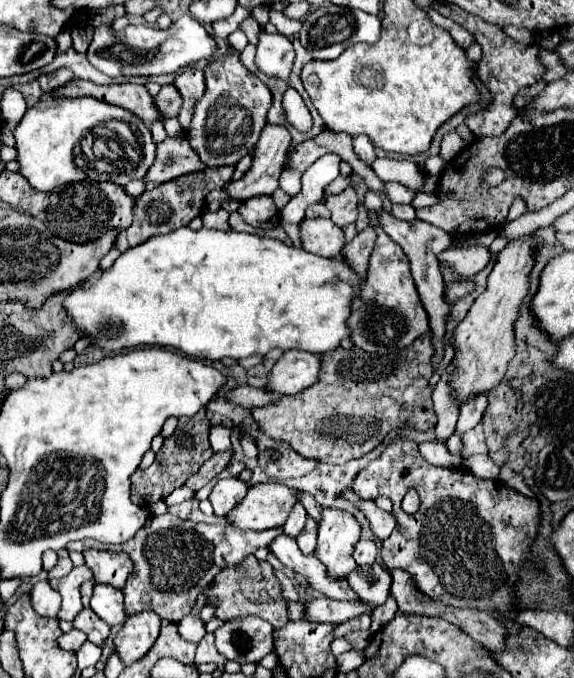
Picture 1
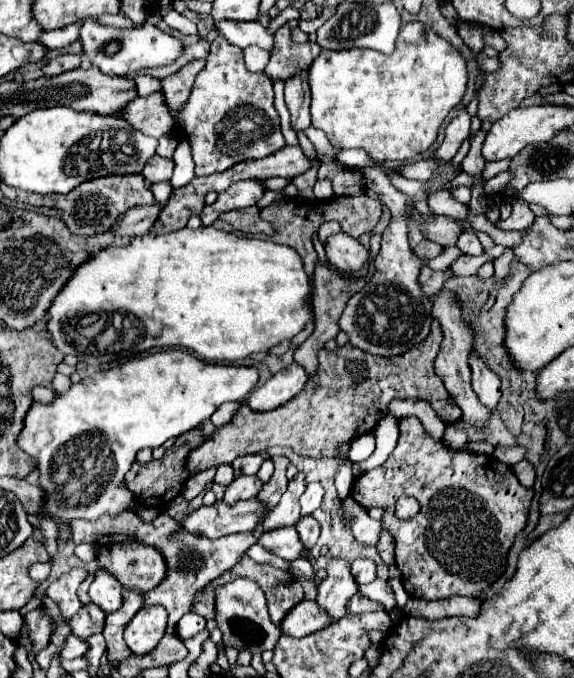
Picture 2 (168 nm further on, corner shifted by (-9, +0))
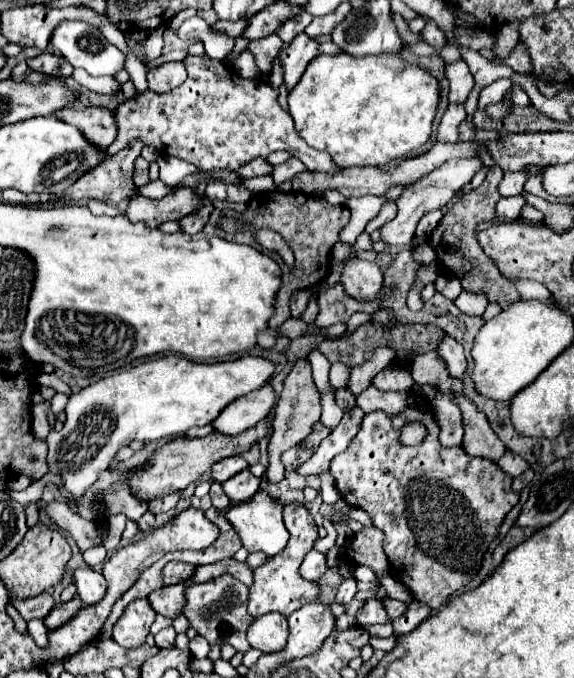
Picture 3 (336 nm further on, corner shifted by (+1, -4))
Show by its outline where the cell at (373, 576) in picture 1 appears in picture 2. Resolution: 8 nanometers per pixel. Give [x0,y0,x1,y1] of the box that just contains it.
[358,578,396,610]

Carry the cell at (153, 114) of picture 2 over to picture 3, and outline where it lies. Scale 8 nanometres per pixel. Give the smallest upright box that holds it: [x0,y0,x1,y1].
[54,106,116,152]

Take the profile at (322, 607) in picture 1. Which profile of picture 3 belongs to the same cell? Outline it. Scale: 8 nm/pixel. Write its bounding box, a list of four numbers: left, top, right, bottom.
[246,614,288,654]

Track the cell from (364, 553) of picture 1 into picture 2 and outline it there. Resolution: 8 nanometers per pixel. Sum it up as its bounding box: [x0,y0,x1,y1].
[352,558,376,584]

